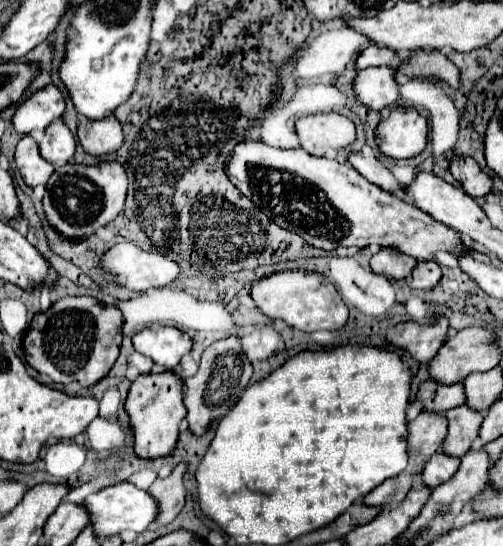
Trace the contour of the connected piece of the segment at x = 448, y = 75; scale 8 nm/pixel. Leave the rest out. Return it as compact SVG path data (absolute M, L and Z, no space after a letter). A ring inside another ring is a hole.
M425 51L409 53L409 61L397 69L397 81L403 85L411 79L435 79L447 81L451 89L459 89L459 69L439 51L427 55ZM423 75L423 77L419 77Z

